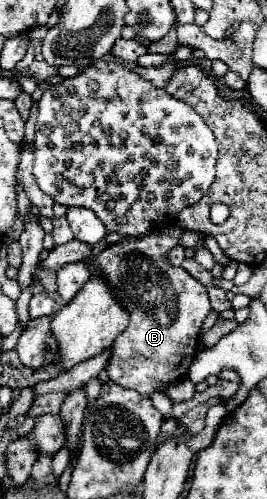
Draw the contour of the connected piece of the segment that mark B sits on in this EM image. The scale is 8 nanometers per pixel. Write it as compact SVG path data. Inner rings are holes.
M174 225L166 233L148 233L140 239L110 245L92 261L92 267L104 273L130 313L130 325L114 341L112 359L106 367L108 377L120 387L134 389L144 397L150 397L156 389L166 391L170 383L176 383L188 373L198 349L204 317L212 311L208 289L182 267L168 263L168 251L178 245L180 235L182 229Z

